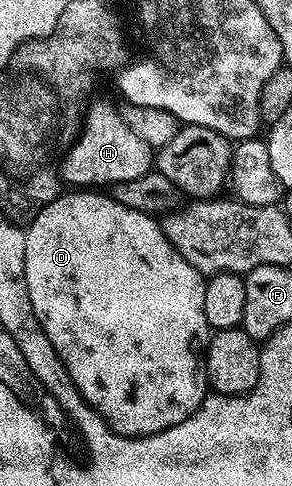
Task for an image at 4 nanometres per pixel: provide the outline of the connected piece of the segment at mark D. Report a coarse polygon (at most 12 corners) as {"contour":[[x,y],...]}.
{"contour":[[105,192],[24,231],[33,315],[126,440],[207,393],[206,275]]}

